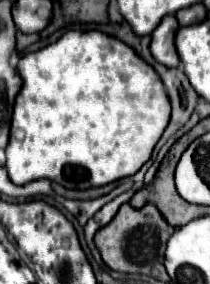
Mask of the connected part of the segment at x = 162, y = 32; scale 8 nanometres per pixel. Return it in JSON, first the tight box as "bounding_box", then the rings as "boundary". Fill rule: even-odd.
{"bounding_box":[150,16,180,66],"boundary":[[[176,16],[164,18],[164,22],[158,24],[158,28],[152,32],[152,42],[150,42],[150,52],[152,56],[164,64],[164,66],[178,66],[180,56],[174,46],[174,36],[178,30],[178,20]]]}

